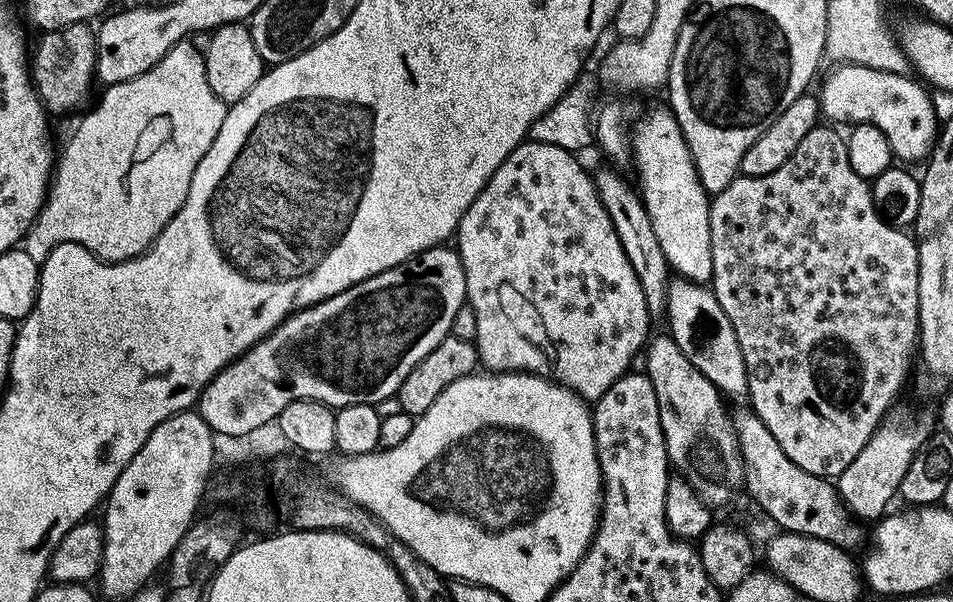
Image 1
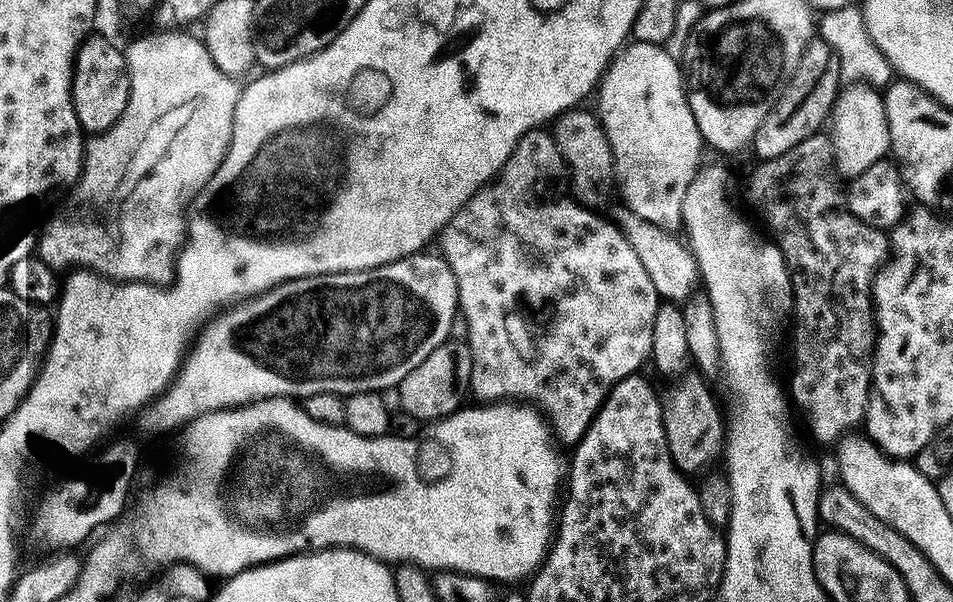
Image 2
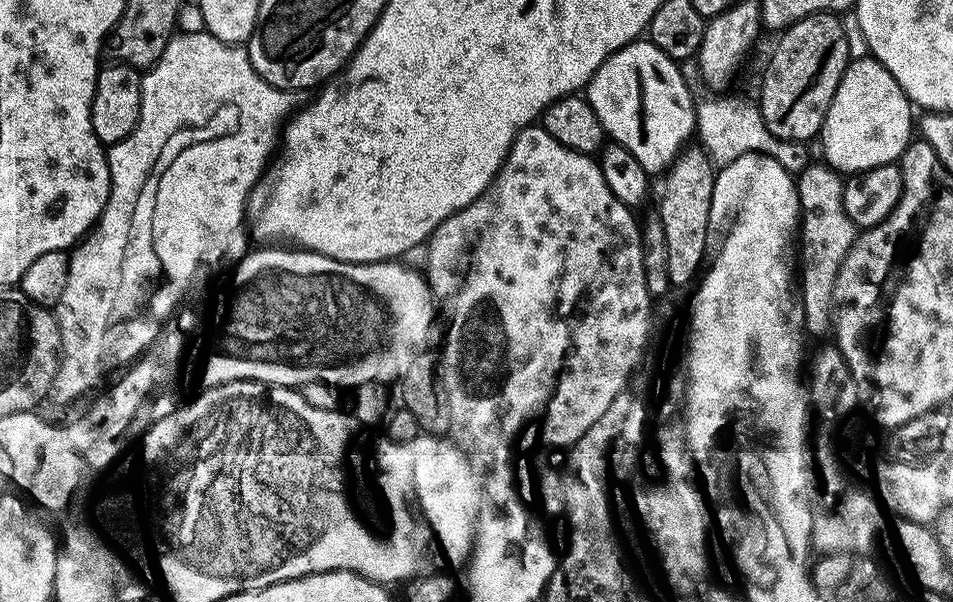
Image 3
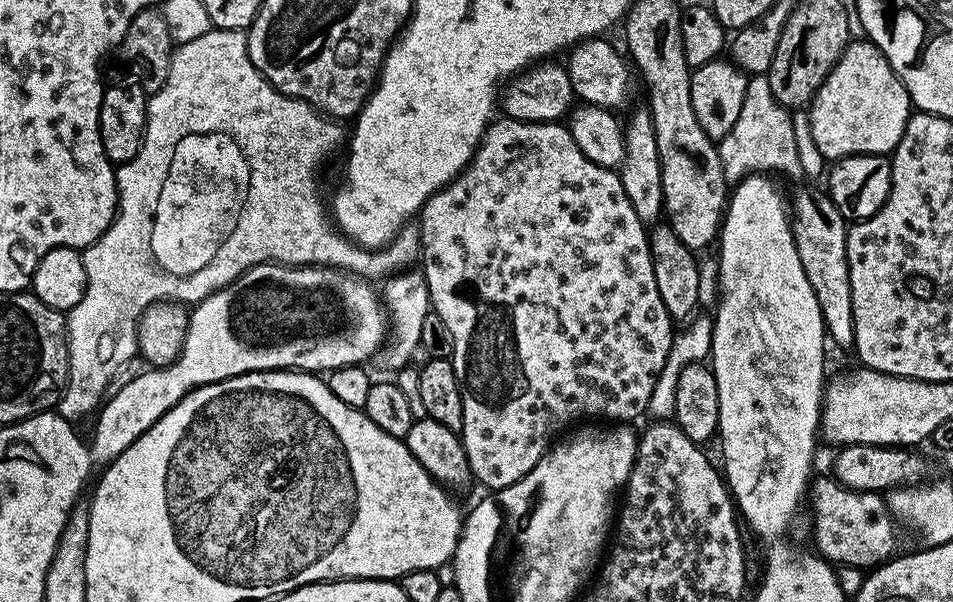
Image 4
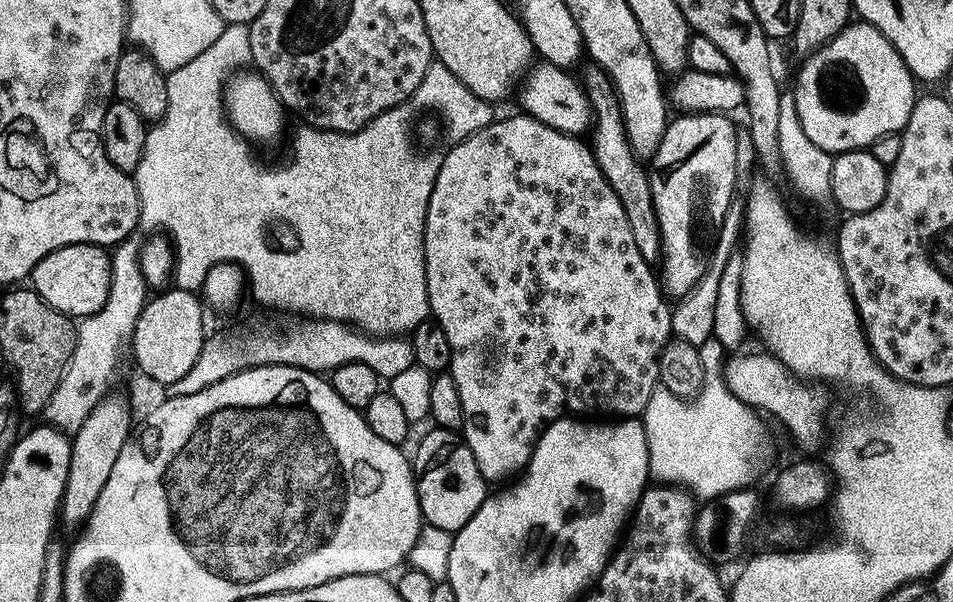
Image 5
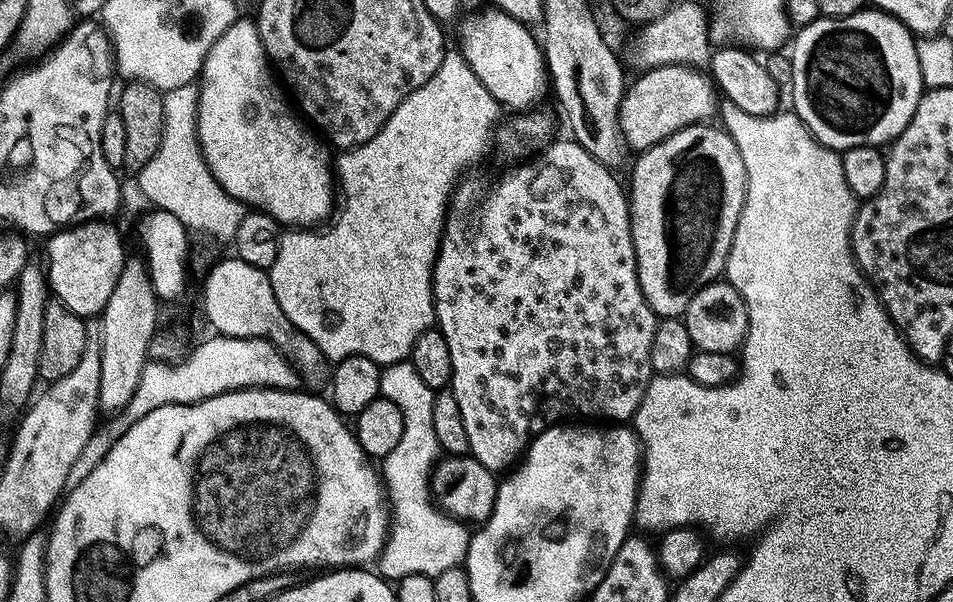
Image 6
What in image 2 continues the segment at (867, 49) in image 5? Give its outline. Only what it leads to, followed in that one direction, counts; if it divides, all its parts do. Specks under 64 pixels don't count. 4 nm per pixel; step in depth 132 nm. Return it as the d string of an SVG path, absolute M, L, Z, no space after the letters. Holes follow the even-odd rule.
M850 84L836 98L830 117L830 139L836 163L845 173L870 170L874 162L885 159L892 147L886 122L884 97L871 84ZM848 171L848 172L847 172Z

